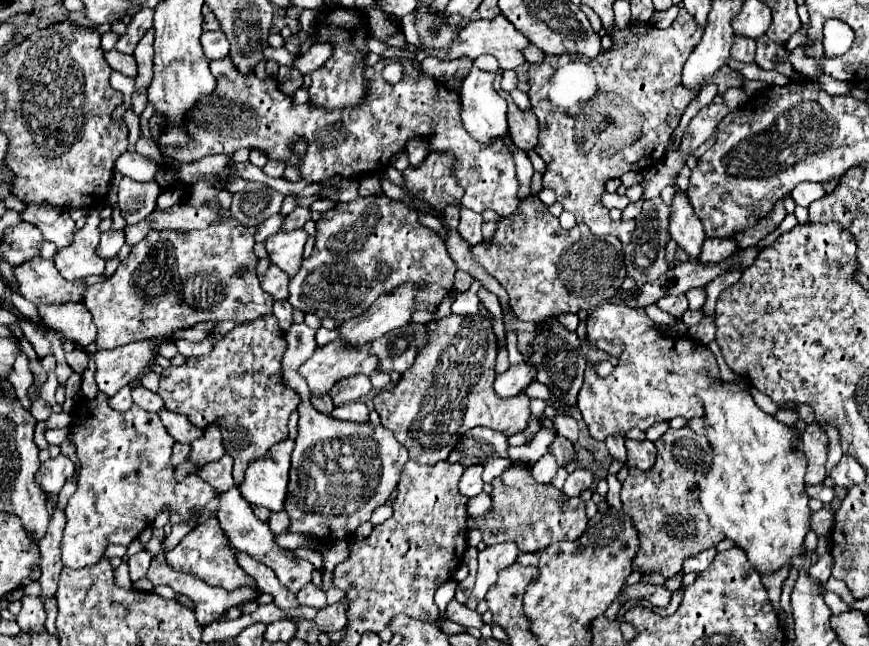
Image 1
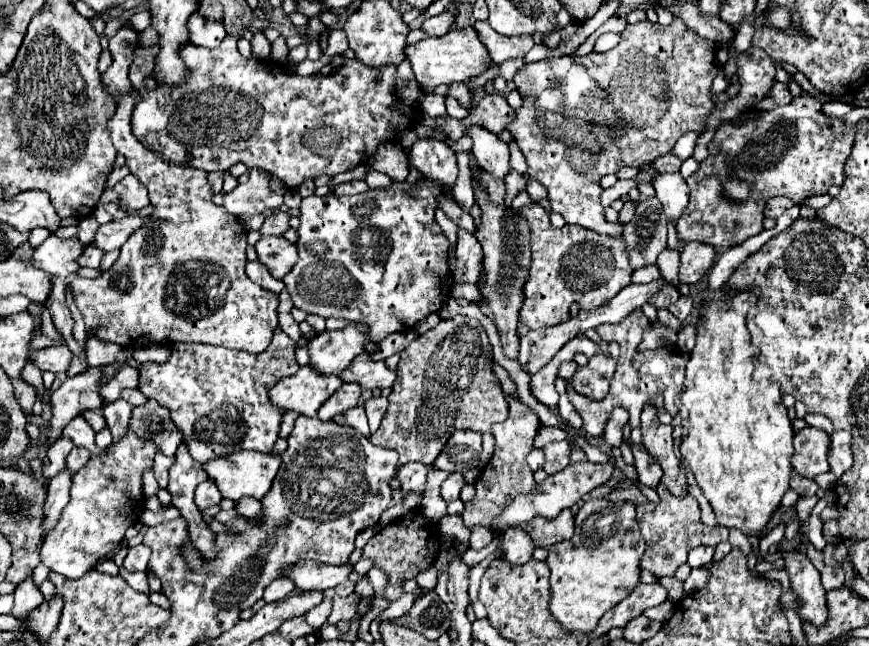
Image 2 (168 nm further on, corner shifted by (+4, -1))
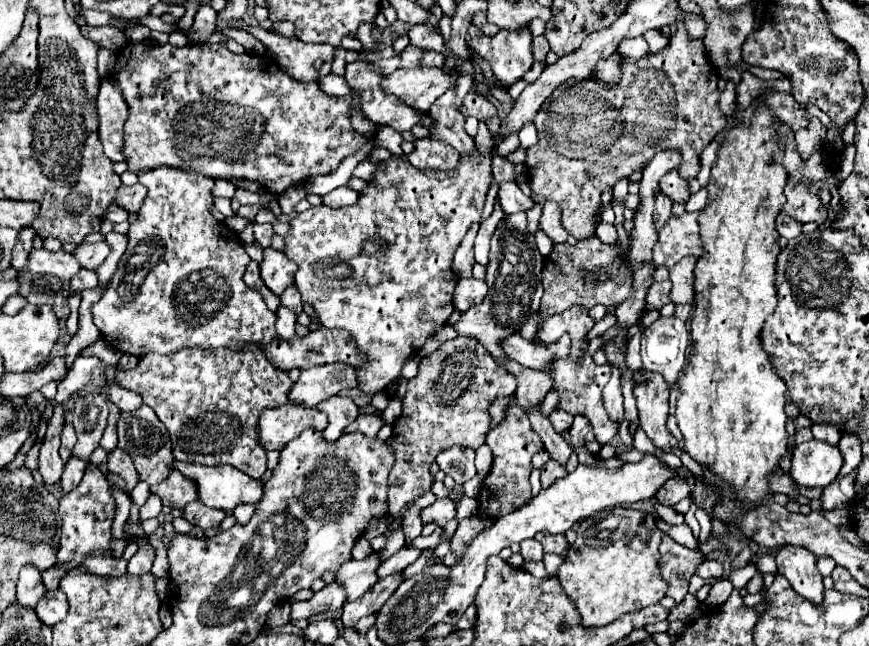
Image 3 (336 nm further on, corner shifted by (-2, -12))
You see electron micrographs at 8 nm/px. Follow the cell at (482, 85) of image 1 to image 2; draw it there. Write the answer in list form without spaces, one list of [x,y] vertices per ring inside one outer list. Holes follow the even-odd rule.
[[[470,125],[468,131],[472,135],[472,153],[478,161],[478,165],[482,169],[488,169],[488,173],[492,173],[496,179],[504,179],[510,173],[510,151],[508,145],[504,141],[500,141],[494,133],[478,127],[478,125]]]

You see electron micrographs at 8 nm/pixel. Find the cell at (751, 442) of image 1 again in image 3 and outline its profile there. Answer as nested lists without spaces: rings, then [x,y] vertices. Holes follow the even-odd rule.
[[[748,106],[744,112],[744,118],[740,124],[736,124],[724,138],[724,144],[718,150],[718,162],[712,166],[712,174],[710,174],[710,182],[708,182],[708,204],[704,208],[704,212],[700,214],[700,232],[702,232],[702,242],[706,248],[706,254],[702,258],[698,258],[698,264],[694,268],[696,274],[696,300],[694,300],[694,312],[692,312],[692,322],[690,322],[690,334],[692,334],[692,354],[690,354],[690,364],[686,366],[684,374],[680,376],[680,394],[678,394],[678,402],[676,402],[676,420],[678,426],[684,434],[684,450],[704,468],[708,468],[714,476],[718,476],[722,482],[728,482],[734,490],[736,490],[736,500],[740,504],[758,504],[764,502],[772,492],[770,492],[770,478],[776,472],[776,468],[780,468],[780,460],[784,456],[788,456],[788,432],[786,432],[786,384],[776,376],[776,372],[772,370],[772,364],[766,356],[766,352],[760,346],[760,328],[764,324],[764,320],[774,312],[776,308],[776,288],[774,288],[774,274],[776,274],[776,258],[780,252],[780,246],[776,244],[780,234],[774,228],[774,220],[776,214],[782,210],[782,204],[786,200],[784,196],[784,184],[786,184],[786,170],[782,166],[782,146],[776,134],[776,124],[774,124],[776,116],[766,110],[766,108],[754,108]]]

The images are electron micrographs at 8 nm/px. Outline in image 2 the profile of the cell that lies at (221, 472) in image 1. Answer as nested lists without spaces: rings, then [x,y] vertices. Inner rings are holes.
[[[206,479],[204,483],[200,483],[200,485],[196,487],[194,503],[198,505],[200,511],[204,511],[204,509],[208,509],[208,507],[214,507],[214,505],[218,505],[220,501],[222,501],[222,495],[220,495],[220,491],[216,489],[214,481]]]

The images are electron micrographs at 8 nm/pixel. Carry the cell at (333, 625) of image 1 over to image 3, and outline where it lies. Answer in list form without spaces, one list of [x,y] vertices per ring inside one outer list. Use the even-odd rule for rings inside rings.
[[[392,574],[386,576],[384,580],[378,580],[376,584],[362,597],[354,602],[346,602],[344,604],[344,612],[342,612],[342,622],[346,624],[346,628],[352,628],[360,618],[374,614],[376,610],[380,610],[384,602],[394,594],[394,590],[398,588],[398,584],[402,582],[400,574]]]

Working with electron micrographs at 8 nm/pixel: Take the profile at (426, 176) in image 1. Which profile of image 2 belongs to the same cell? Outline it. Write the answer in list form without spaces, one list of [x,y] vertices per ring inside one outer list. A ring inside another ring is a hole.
[[[428,139],[416,141],[410,151],[412,167],[416,167],[424,177],[436,179],[446,187],[452,187],[458,177],[456,153],[442,141]]]

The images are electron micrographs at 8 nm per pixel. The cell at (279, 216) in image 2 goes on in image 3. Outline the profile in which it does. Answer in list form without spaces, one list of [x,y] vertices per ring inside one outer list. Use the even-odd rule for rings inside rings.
[[[254,224],[254,238],[256,238],[256,242],[258,242],[262,248],[270,246],[270,242],[272,242],[272,238],[274,238],[274,228],[272,228],[272,224]]]

